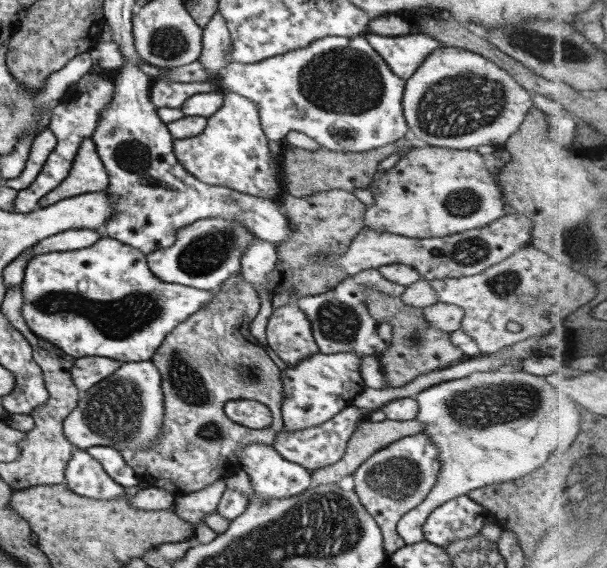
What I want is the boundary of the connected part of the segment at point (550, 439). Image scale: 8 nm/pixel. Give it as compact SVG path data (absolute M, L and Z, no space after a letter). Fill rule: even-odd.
M502 369L490 372L472 372L469 376L439 382L424 389L413 398L419 406L415 421L424 424L427 434L439 448L440 472L437 483L429 495L415 508L410 509L397 522L396 532L407 545L424 540L423 524L431 512L450 499L467 496L472 489L486 485L503 483L519 479L540 465L543 465L552 453L572 450L573 443L581 435L581 421L587 411L585 405L574 397L565 397L565 391L559 391L563 397L557 397L557 391L545 381L544 376L531 375L523 370ZM577 404L584 408L584 415Z

